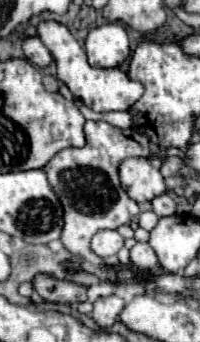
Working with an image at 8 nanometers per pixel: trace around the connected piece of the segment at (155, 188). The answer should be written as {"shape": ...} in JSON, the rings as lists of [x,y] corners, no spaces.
{"shape":[[[126,159],[120,167],[120,179],[126,193],[138,203],[166,193],[162,173],[148,159]]]}

